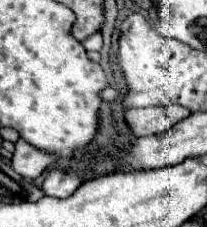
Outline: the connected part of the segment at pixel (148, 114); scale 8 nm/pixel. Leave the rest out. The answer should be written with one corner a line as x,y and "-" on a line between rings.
145,107
145,109
129,109
125,113
125,123
129,125
135,137
143,135
159,135
169,131
183,117
191,115
185,107

